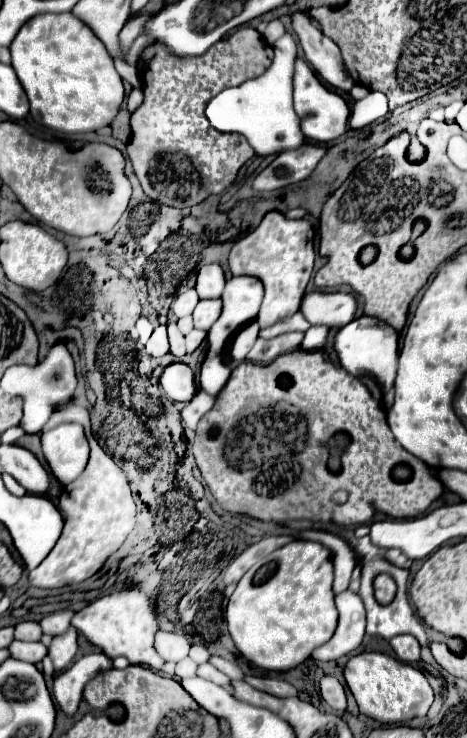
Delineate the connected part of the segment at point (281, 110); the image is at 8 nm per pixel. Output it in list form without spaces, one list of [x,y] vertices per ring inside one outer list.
[[[284,35],[276,41],[276,59],[268,71],[252,83],[242,83],[221,91],[209,101],[205,115],[218,131],[236,131],[242,133],[256,155],[272,155],[304,145],[304,135],[300,131],[300,119],[292,109],[292,77],[296,61],[296,41],[290,35]]]

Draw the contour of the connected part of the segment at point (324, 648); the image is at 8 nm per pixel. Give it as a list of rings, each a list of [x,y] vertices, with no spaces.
[[[342,591],[336,595],[336,609],[340,613],[336,633],[324,645],[320,645],[312,657],[316,661],[334,661],[360,647],[366,633],[366,609],[358,593]]]

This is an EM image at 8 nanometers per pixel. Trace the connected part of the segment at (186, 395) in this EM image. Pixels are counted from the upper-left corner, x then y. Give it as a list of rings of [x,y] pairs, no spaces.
[[[186,363],[168,365],[160,377],[160,387],[170,401],[192,401],[198,391],[194,371]]]

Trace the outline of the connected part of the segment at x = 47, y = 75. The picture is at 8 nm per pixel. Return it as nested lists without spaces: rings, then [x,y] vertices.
[[[72,13],[32,17],[10,45],[12,67],[30,99],[36,123],[62,133],[90,133],[110,125],[124,99],[122,79],[104,43]]]

